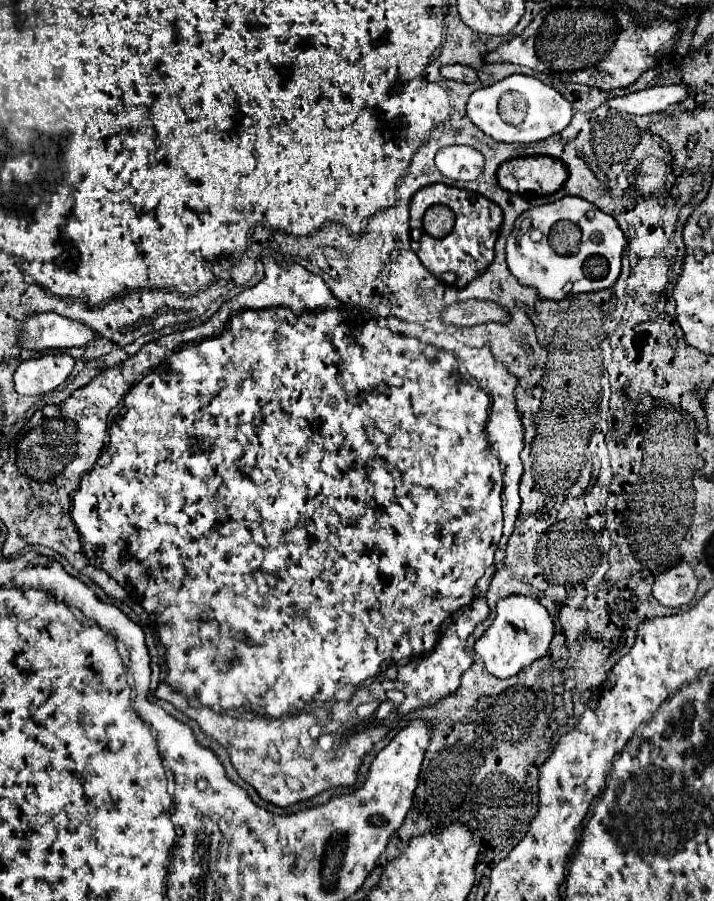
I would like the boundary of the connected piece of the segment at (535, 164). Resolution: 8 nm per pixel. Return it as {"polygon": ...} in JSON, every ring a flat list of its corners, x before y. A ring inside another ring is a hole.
{"polygon":[[547,155,515,157,499,167,499,185,511,193,551,195,563,187,569,173,567,167]]}

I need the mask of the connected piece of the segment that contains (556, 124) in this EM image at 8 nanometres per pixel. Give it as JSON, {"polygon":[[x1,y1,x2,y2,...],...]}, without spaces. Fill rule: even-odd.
{"polygon":[[509,75,503,81,483,87,479,91,475,91,469,101,467,101,467,115,469,119,489,137,493,137,495,141,503,141,503,143,535,143,535,141,543,141,555,133,559,133,569,121,571,121,571,103,559,95,553,87,543,85,539,79,529,77,529,75]]}

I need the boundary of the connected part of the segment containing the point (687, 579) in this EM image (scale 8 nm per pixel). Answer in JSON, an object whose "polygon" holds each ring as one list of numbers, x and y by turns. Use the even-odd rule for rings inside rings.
{"polygon":[[681,563,655,577,653,597,665,607,681,607,693,599,695,589,697,589,697,577,691,565]]}

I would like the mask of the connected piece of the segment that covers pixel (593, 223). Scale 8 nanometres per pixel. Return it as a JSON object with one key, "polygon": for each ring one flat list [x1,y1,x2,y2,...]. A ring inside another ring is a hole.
{"polygon":[[563,197,555,203,535,207,531,229,539,229,543,239,535,243,529,231,519,235,513,229,507,237,507,265,521,285,537,289,539,299,563,299,569,285,571,293,601,291,615,285,627,239,611,215,581,197]]}

